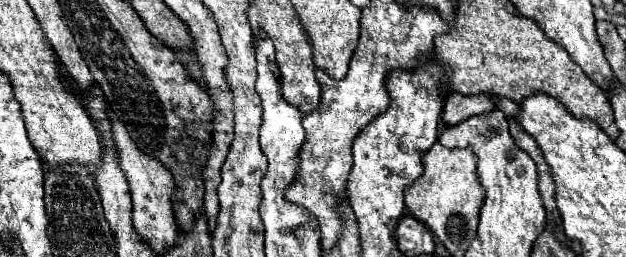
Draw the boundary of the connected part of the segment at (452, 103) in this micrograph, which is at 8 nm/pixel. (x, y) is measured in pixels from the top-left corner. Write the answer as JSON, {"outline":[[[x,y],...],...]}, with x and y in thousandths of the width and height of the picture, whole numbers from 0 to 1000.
{"outline":[[[720,358],[711,389],[708,420],[708,475],[714,490],[727,490],[752,451],[784,436],[791,420],[794,374],[788,366],[762,366],[762,374],[743,374],[733,358]]]}

